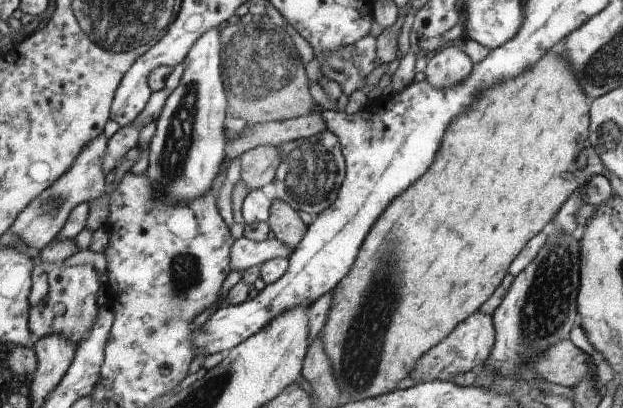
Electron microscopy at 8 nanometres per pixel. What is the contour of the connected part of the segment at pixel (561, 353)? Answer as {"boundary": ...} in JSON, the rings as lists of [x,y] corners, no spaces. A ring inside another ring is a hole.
{"boundary":[[[566,338],[539,354],[535,368],[546,382],[572,387],[585,378],[595,379],[594,364],[589,365],[587,358],[587,354]]]}

